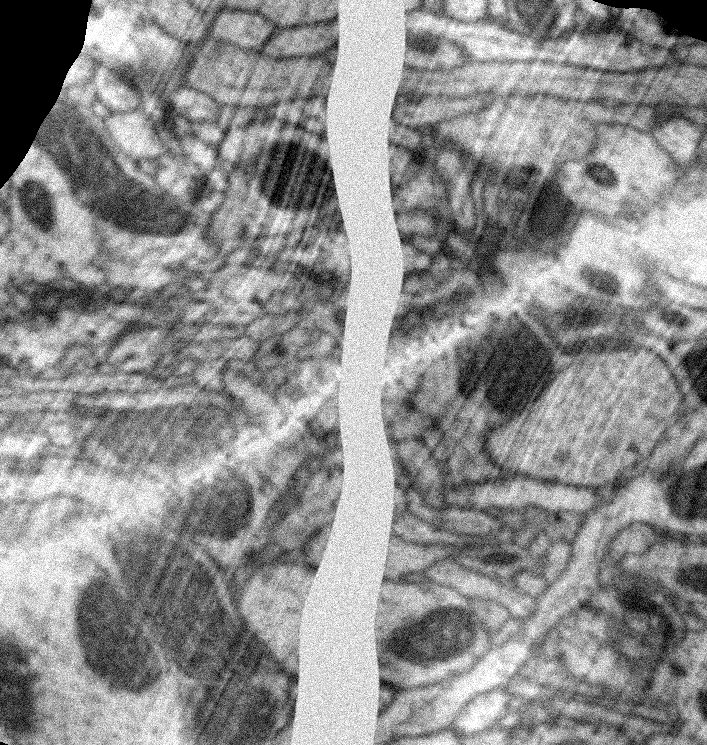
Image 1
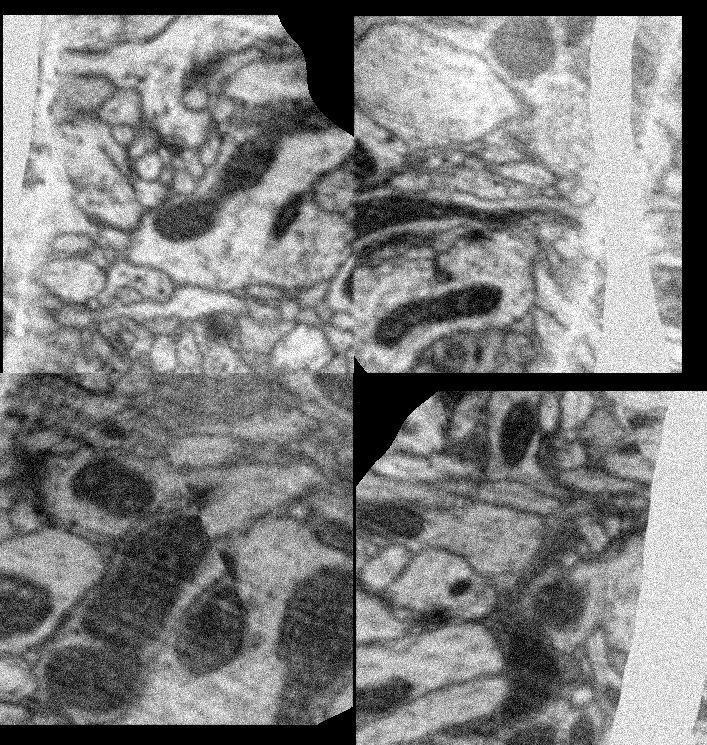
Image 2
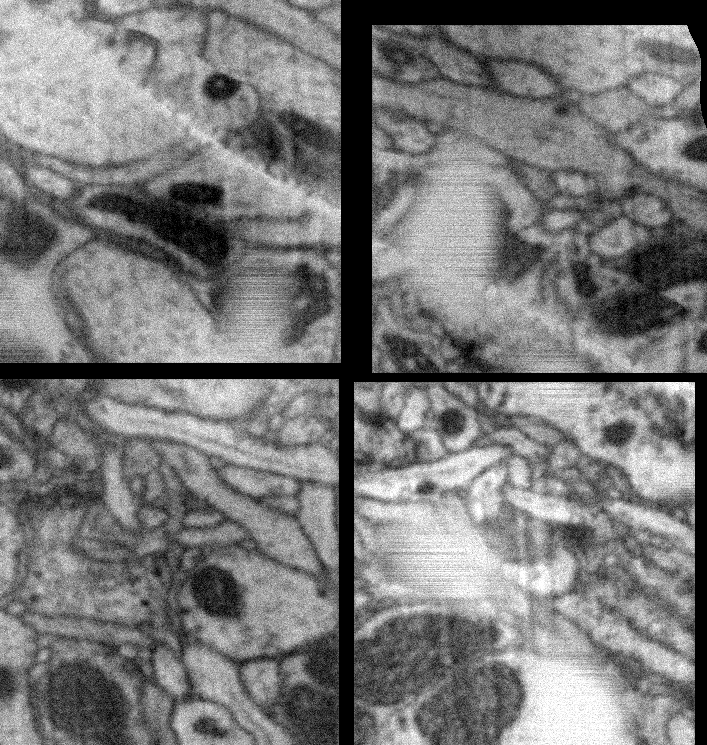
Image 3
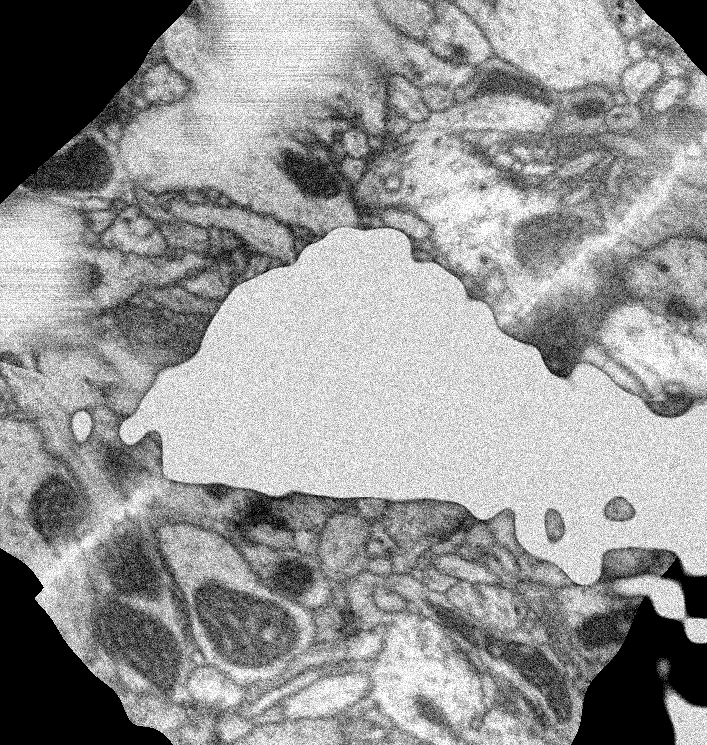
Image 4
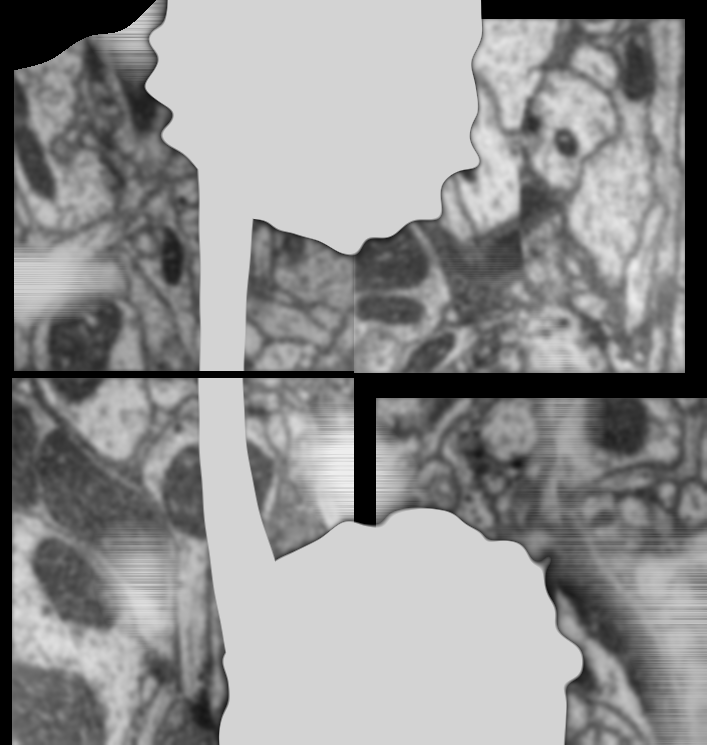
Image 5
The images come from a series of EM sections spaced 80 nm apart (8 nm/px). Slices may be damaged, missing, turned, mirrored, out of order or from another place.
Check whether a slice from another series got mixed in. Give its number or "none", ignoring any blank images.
none

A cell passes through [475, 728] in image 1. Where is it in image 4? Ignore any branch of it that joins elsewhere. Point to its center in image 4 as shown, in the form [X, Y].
[328, 695]

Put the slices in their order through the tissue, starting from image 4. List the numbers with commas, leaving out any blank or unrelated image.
4, 2, 5, 1, 3

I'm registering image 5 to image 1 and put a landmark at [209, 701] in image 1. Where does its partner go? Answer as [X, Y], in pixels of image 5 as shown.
[21, 484]

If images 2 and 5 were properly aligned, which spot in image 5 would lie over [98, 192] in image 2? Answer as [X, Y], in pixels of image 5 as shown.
[597, 440]

